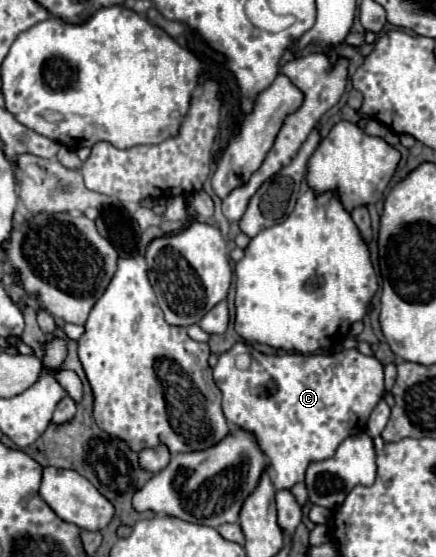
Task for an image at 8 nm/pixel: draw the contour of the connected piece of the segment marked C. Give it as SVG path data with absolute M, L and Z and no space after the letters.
M236 343L230 351L226 353L220 353L218 357L218 363L214 367L214 383L218 385L218 389L222 391L222 411L224 411L224 417L228 421L230 427L242 427L242 429L250 429L256 437L258 437L258 443L260 443L260 449L266 453L266 457L270 459L270 481L274 485L276 491L282 491L282 489L290 489L292 485L304 481L304 473L306 473L306 467L314 461L322 461L322 459L328 459L336 453L338 445L354 435L354 433L362 433L366 429L366 421L372 413L372 409L376 407L376 403L382 399L384 395L384 371L382 371L382 363L374 357L374 355L362 355L358 349L346 349L346 351L340 351L340 353L332 353L332 355L300 355L300 353L286 353L286 355L264 355L260 353L258 349L254 349L252 345L248 343Z

